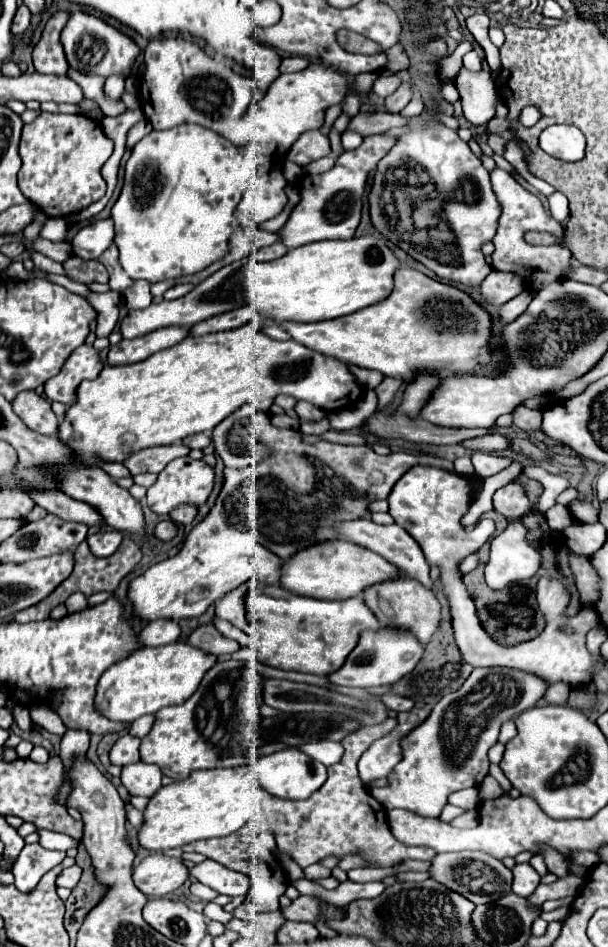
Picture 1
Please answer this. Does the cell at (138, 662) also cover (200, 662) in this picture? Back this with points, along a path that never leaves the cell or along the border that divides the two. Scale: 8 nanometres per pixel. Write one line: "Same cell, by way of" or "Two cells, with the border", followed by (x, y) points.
Same cell, by way of (155, 665), (172, 670), (183, 663)

